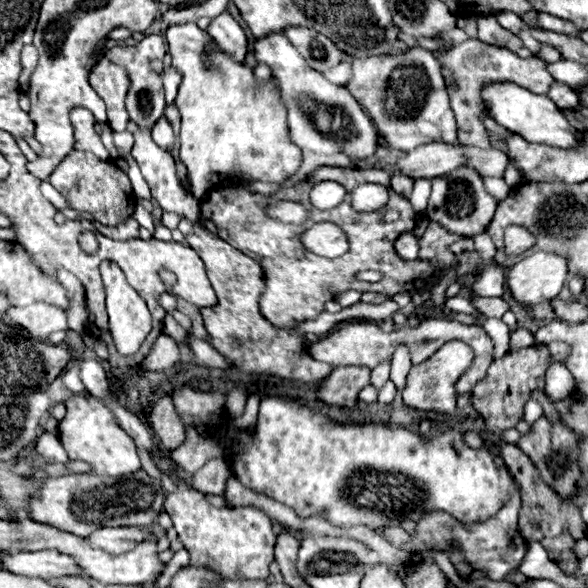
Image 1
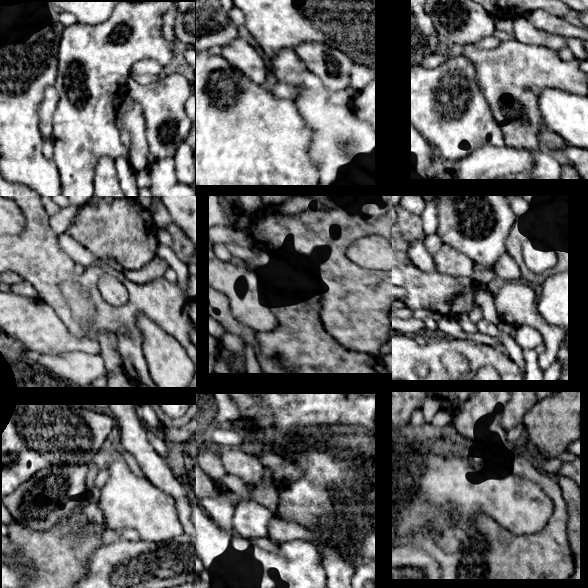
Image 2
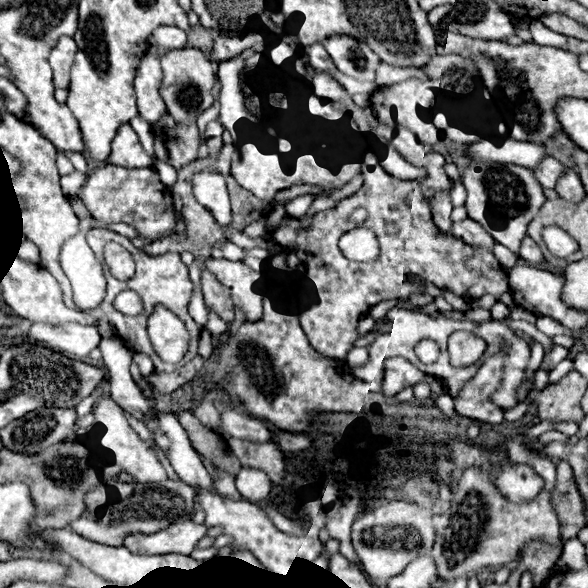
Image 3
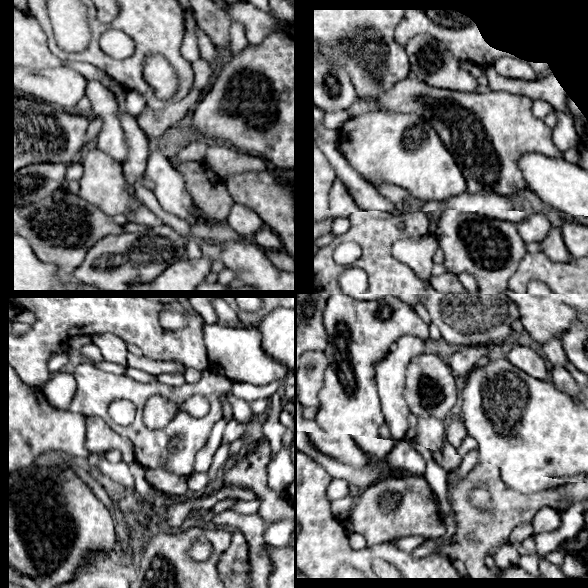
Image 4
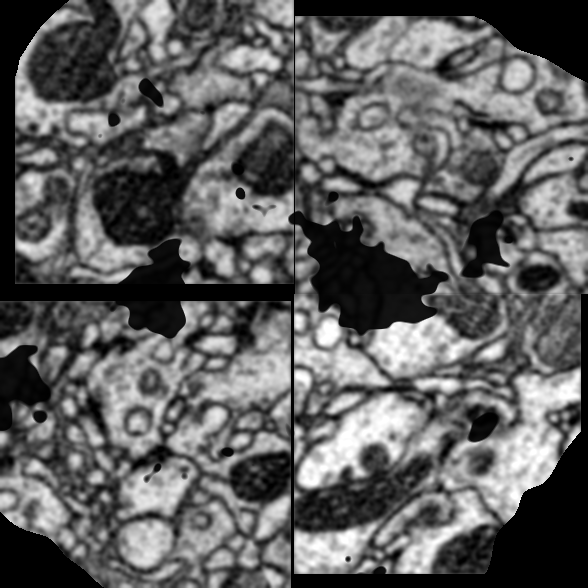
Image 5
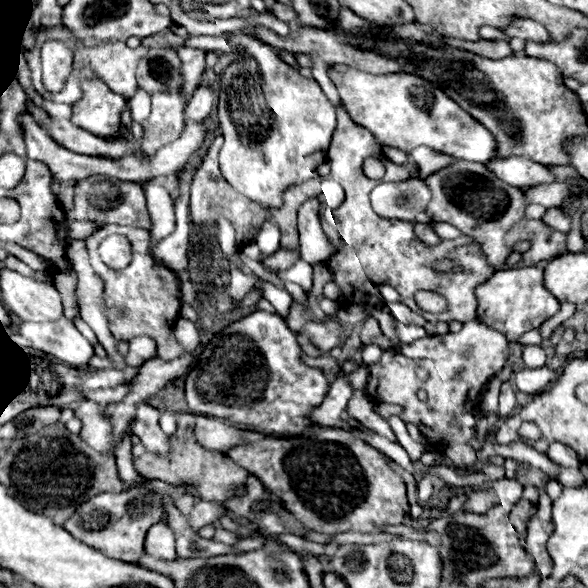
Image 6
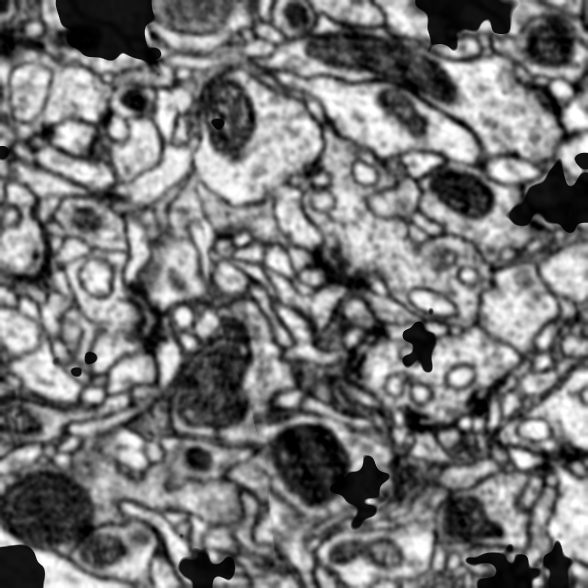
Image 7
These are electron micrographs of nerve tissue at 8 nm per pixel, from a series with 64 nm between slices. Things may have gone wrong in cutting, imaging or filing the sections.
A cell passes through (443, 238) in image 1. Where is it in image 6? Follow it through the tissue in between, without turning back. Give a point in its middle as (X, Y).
(424, 232)

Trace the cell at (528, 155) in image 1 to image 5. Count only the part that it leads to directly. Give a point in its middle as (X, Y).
(216, 581)

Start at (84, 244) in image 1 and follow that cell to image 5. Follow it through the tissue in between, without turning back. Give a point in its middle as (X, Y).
(474, 160)

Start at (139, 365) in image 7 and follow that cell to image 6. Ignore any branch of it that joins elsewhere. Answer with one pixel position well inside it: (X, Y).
(143, 348)

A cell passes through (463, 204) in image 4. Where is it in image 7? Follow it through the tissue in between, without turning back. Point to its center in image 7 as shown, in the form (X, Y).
(508, 170)

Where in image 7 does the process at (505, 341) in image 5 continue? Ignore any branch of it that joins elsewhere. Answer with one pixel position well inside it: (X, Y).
(511, 119)

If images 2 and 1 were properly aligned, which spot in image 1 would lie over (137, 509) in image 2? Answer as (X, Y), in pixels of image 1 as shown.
(95, 442)

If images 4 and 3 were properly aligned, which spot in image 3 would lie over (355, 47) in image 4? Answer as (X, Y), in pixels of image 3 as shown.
(376, 13)

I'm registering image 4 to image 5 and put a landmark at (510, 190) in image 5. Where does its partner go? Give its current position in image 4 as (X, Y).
(392, 460)

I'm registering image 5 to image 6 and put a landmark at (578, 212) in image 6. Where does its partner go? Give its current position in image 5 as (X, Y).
(210, 580)

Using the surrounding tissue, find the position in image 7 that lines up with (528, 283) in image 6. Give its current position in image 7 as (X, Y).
(525, 284)

